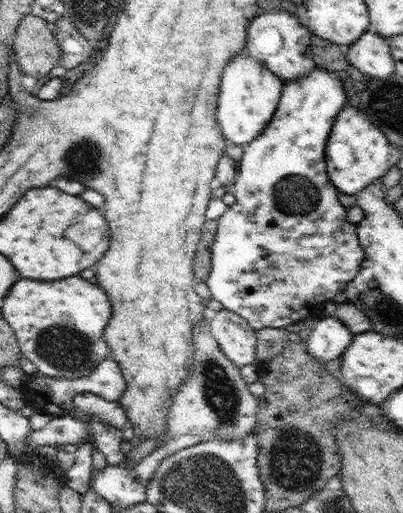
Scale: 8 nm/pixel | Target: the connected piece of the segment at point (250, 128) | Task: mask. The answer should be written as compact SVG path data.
M247 49L234 57L224 67L217 101L216 119L225 138L242 146L260 136L278 109L282 91L282 79L252 58Z

